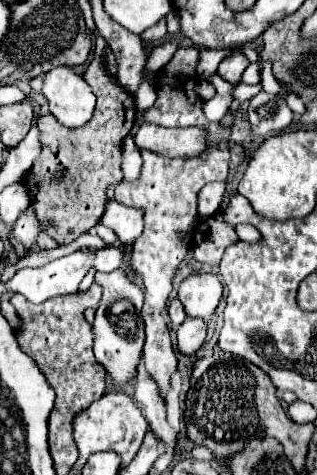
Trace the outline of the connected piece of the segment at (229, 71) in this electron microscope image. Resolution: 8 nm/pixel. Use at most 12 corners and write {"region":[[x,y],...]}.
{"region":[[240,48],[220,62],[218,74],[238,84],[248,58]]}

